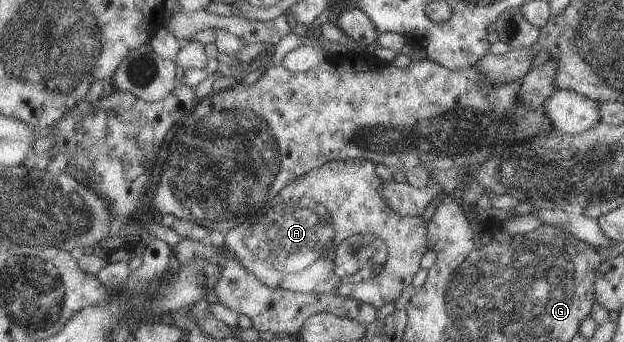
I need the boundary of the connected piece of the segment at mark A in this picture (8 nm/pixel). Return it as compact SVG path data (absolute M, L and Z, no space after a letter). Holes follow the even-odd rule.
M344 159L327 162L324 166L307 172L297 180L292 180L272 201L267 209L251 216L246 222L235 226L225 234L225 247L236 254L238 260L264 284L283 288L292 292L328 293L350 297L380 308L396 302L402 292L412 284L414 276L420 272L420 262L430 250L428 246L429 221L422 217L402 216L392 210L383 199L383 180L376 174L376 163L369 159ZM372 231L385 240L389 255L383 271L372 280L362 283L343 281L335 271L337 247L348 237Z

